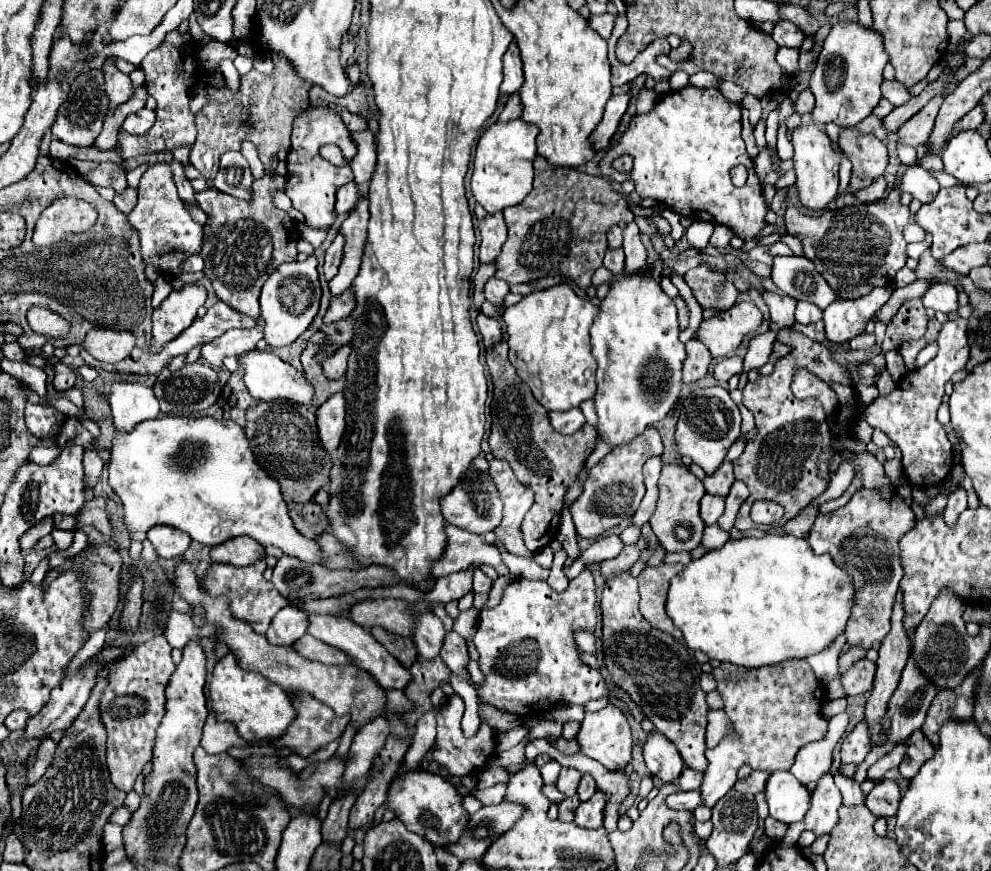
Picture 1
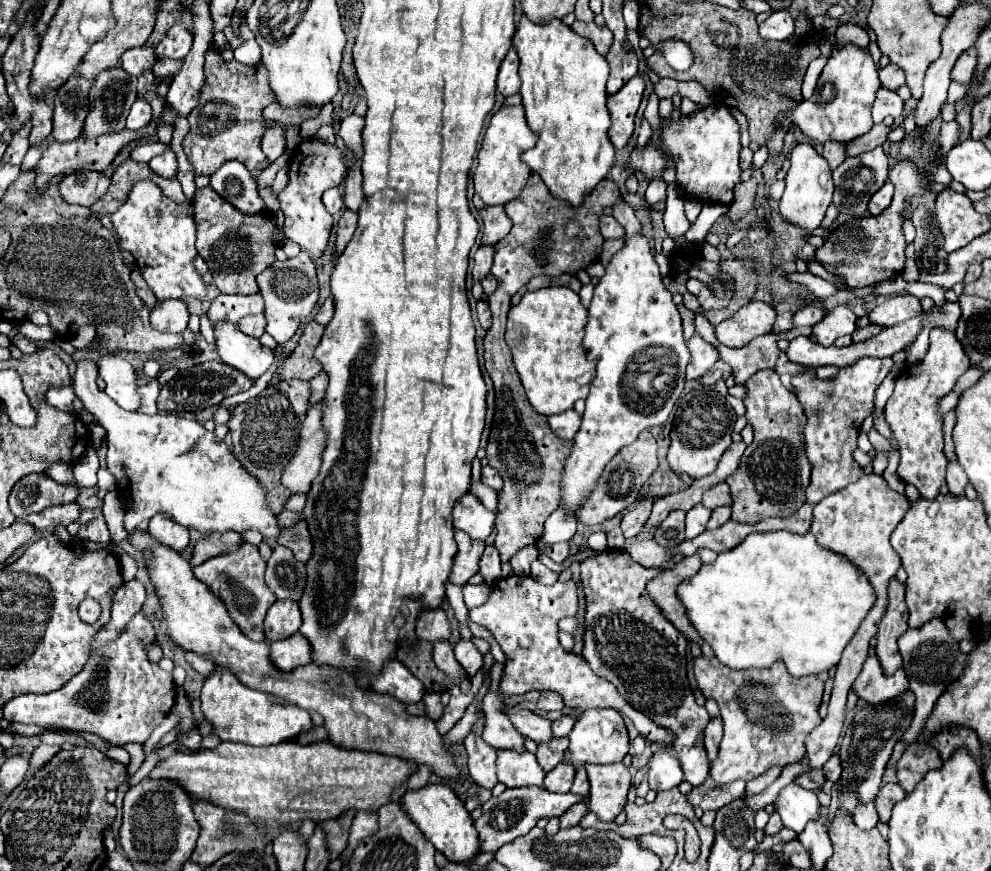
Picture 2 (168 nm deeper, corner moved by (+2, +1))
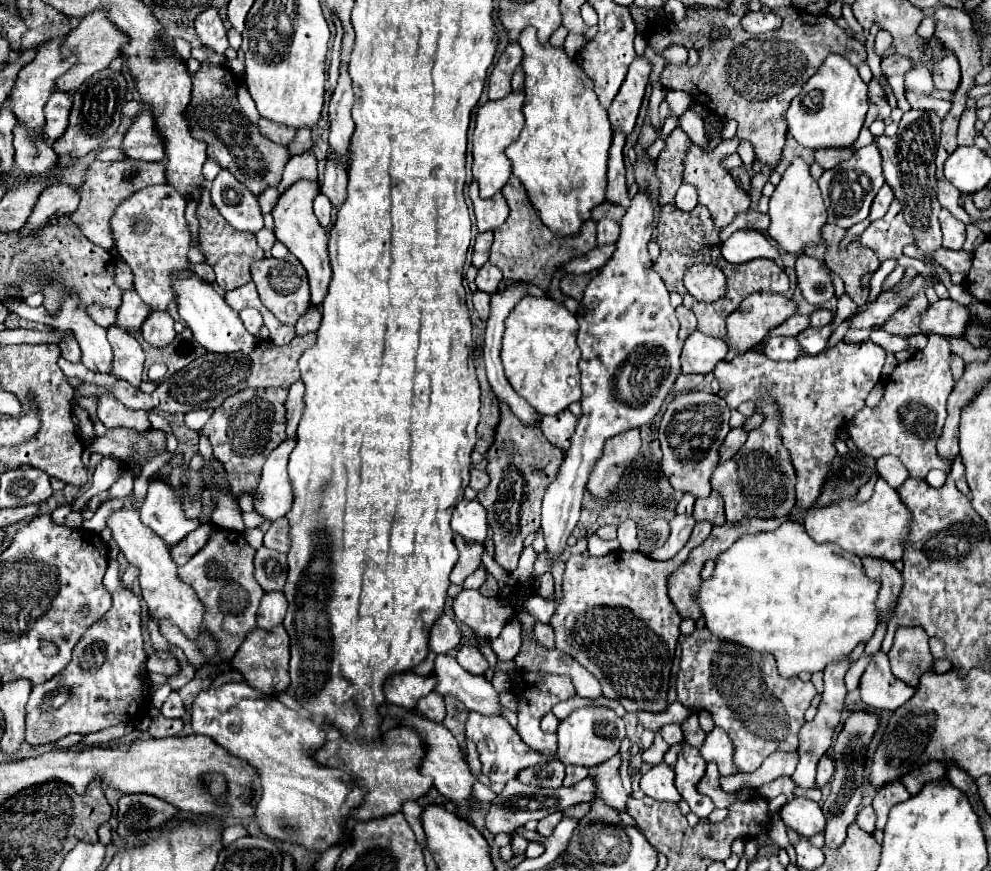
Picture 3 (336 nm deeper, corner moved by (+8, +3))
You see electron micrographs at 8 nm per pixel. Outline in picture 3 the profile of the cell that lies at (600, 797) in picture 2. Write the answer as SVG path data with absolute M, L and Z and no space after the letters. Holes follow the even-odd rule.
M616 754L614 758L606 760L604 764L590 768L590 776L594 776L596 786L598 786L596 798L602 798L608 806L612 806L620 812L626 812L626 800L630 798L630 794L622 788L622 780L618 774L620 762L622 760Z

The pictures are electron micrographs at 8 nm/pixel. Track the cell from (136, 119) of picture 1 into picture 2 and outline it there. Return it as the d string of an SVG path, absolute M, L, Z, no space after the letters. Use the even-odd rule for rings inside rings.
M138 98L138 100L134 102L128 118L126 118L126 128L128 128L128 130L136 130L136 128L146 126L150 120L152 120L152 108L150 108L150 104L148 104L146 100Z

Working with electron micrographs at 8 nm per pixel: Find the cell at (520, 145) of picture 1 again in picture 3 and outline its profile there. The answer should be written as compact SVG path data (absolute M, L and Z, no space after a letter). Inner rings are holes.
M510 92L502 100L486 102L476 112L476 128L474 128L474 136L472 136L472 156L474 156L472 172L480 184L482 198L492 198L498 190L504 188L504 184L512 176L512 166L510 166L510 160L506 158L504 150L508 144L512 144L518 138L518 134L524 126L522 106L524 106L524 92Z

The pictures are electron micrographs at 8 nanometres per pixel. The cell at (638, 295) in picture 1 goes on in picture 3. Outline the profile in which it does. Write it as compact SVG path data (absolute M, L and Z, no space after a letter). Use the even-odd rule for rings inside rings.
M640 186L620 222L622 232L616 242L614 258L592 278L576 312L580 324L578 348L582 350L582 416L558 478L548 486L542 502L542 532L550 560L562 554L580 518L588 474L596 458L600 458L604 442L614 434L648 424L658 414L674 378L680 374L678 318L670 306L662 278L652 270L646 248L654 222L652 198L654 194L650 188Z

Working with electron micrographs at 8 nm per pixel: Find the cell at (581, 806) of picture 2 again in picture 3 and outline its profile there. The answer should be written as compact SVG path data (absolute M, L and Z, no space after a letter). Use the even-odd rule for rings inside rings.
M558 812L558 814L550 814L550 816L542 818L542 820L538 822L538 826L536 826L536 832L538 832L540 836L552 834L552 830L556 828L556 824L558 824L560 820L562 820L562 812Z

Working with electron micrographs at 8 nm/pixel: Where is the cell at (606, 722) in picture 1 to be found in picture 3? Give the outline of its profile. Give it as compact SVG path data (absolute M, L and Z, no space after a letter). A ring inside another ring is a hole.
M586 706L586 708L578 708L570 712L564 720L560 720L556 736L558 736L556 756L562 764L566 766L576 764L576 766L592 768L606 762L614 754L618 754L620 742L626 736L626 732L624 732L622 718L618 718L614 710L606 706Z

